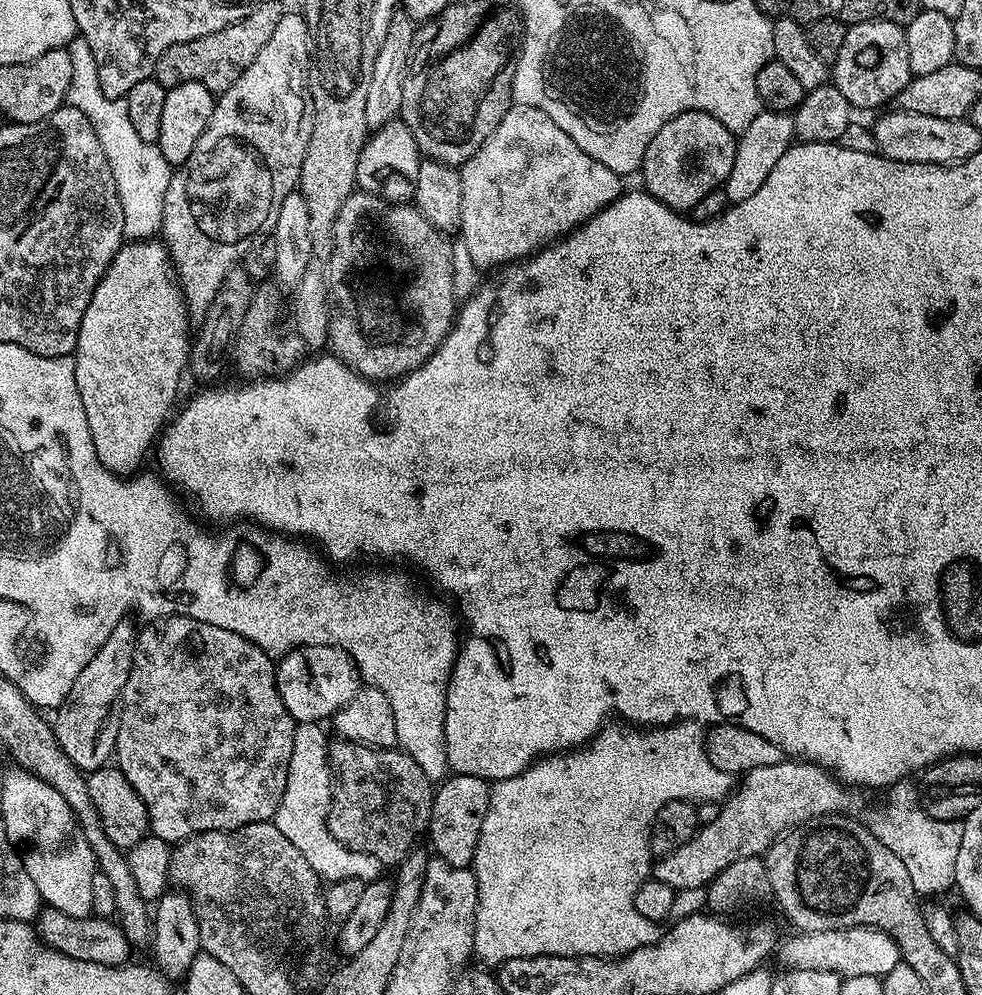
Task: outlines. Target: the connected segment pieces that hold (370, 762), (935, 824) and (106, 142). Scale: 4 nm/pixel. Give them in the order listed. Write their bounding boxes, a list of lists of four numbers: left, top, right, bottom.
[[326,738,433,865],[870,779,963,897],[67,34,173,241]]

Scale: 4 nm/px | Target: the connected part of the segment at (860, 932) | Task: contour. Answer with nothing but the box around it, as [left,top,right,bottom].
[778,928,901,978]

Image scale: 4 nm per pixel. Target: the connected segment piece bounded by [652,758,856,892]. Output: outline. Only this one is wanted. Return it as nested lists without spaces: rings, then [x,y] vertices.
[[[785,758],[780,764],[750,769],[743,773],[741,780],[744,781],[741,784],[739,781],[731,795],[721,803],[721,812],[716,820],[697,829],[690,842],[681,844],[678,850],[666,857],[661,857],[653,865],[653,879],[666,883],[678,892],[688,889],[703,889],[722,869],[730,866],[730,862],[738,862],[738,858],[750,858],[767,853],[773,840],[783,836],[788,829],[811,821],[817,816],[847,813],[848,807],[856,800],[855,794],[852,793],[855,791],[837,780],[827,768],[799,758]]]

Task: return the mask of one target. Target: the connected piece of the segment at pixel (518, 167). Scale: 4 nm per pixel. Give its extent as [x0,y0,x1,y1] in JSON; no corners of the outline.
[458,103,622,270]

